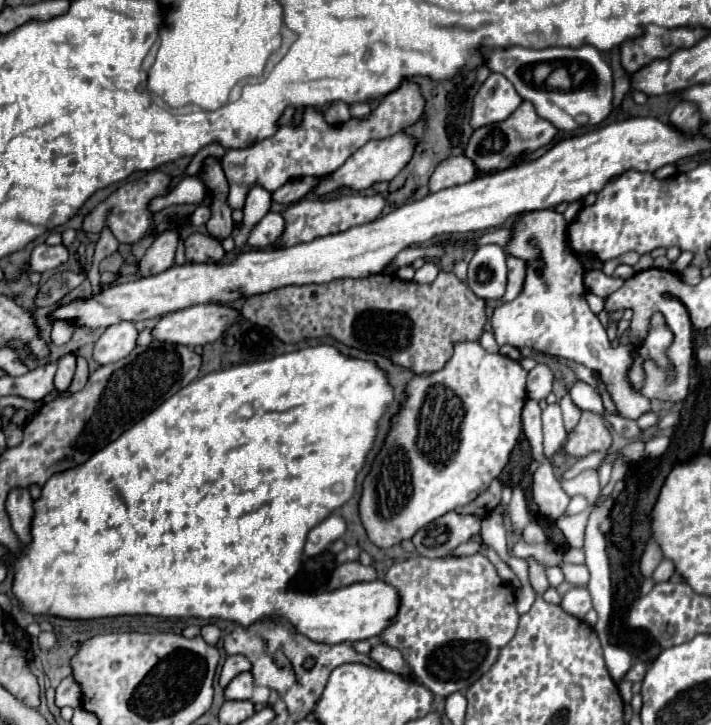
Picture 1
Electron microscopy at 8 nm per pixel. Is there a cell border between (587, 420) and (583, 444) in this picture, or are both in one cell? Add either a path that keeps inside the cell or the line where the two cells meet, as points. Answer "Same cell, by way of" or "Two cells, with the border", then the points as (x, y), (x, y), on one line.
Same cell, by way of (588, 432)

